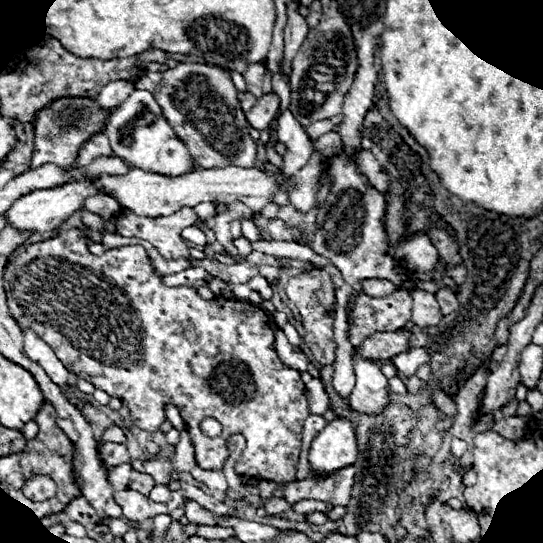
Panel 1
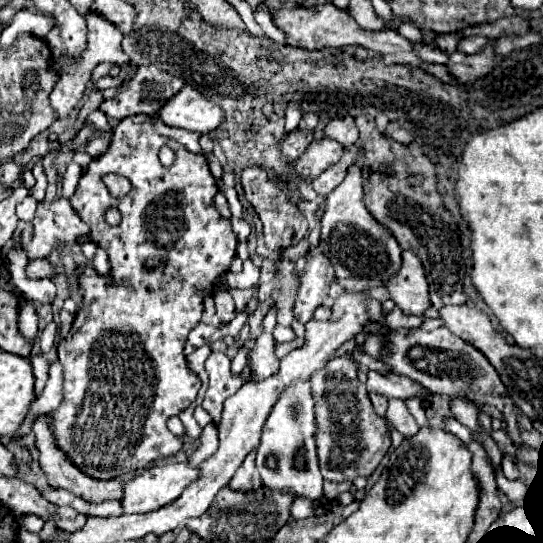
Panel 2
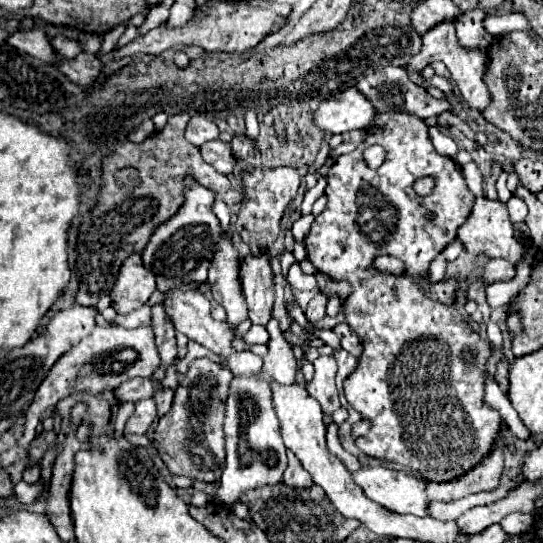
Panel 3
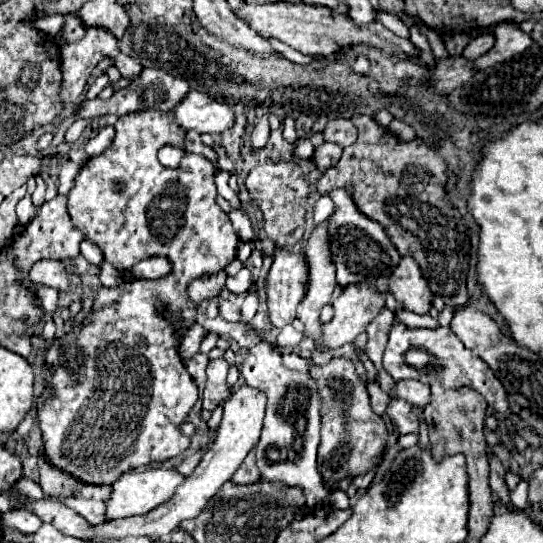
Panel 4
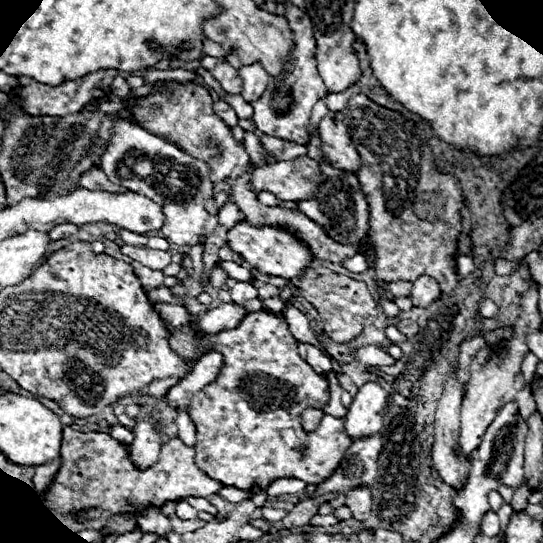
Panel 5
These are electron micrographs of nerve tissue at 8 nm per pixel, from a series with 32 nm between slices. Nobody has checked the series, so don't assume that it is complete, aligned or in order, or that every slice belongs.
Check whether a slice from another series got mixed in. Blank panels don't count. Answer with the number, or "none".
none

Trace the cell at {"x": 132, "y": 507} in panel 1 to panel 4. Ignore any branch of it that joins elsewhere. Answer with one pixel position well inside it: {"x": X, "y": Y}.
{"x": 1, "y": 219}

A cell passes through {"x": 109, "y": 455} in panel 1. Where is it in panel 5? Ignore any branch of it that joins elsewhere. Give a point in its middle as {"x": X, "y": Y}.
{"x": 146, "y": 449}

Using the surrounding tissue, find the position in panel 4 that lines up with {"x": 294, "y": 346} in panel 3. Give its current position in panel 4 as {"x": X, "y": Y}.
{"x": 248, "y": 346}

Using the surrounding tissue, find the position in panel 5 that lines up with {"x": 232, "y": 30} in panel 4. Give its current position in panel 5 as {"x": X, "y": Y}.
{"x": 450, "y": 439}

